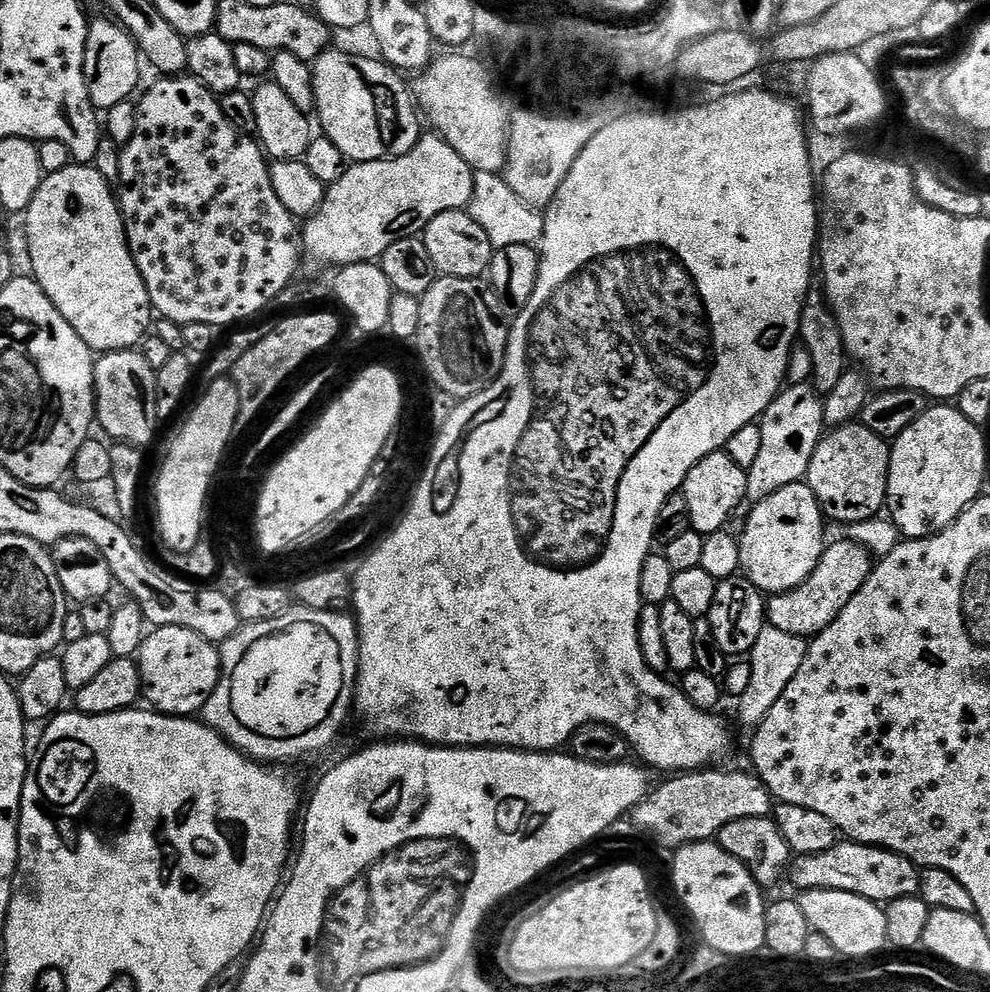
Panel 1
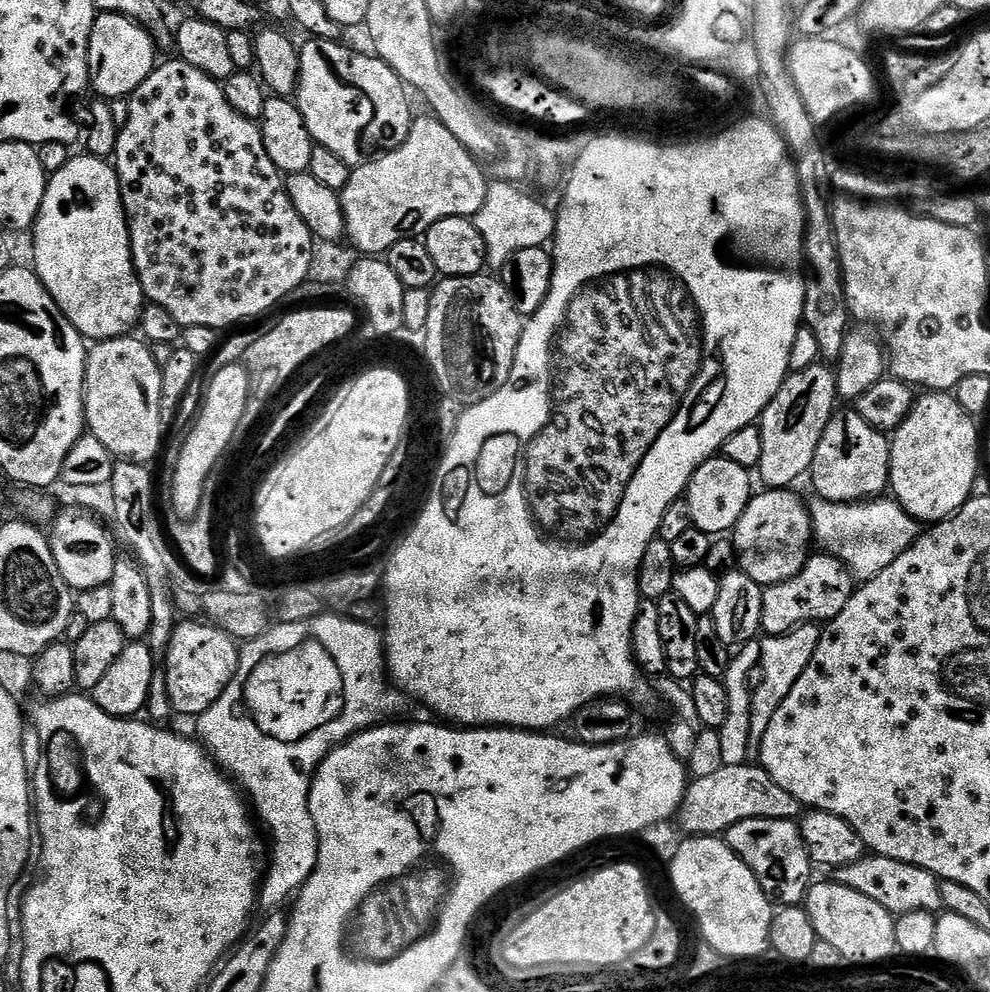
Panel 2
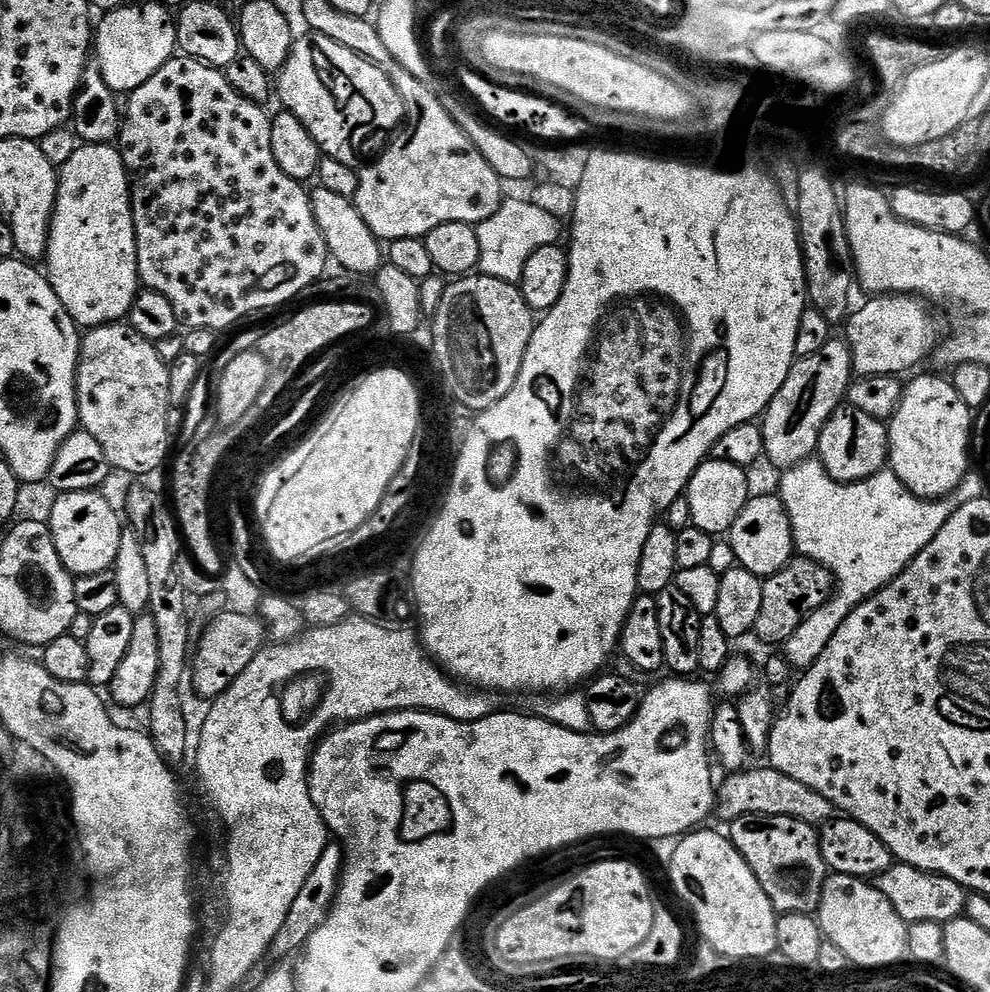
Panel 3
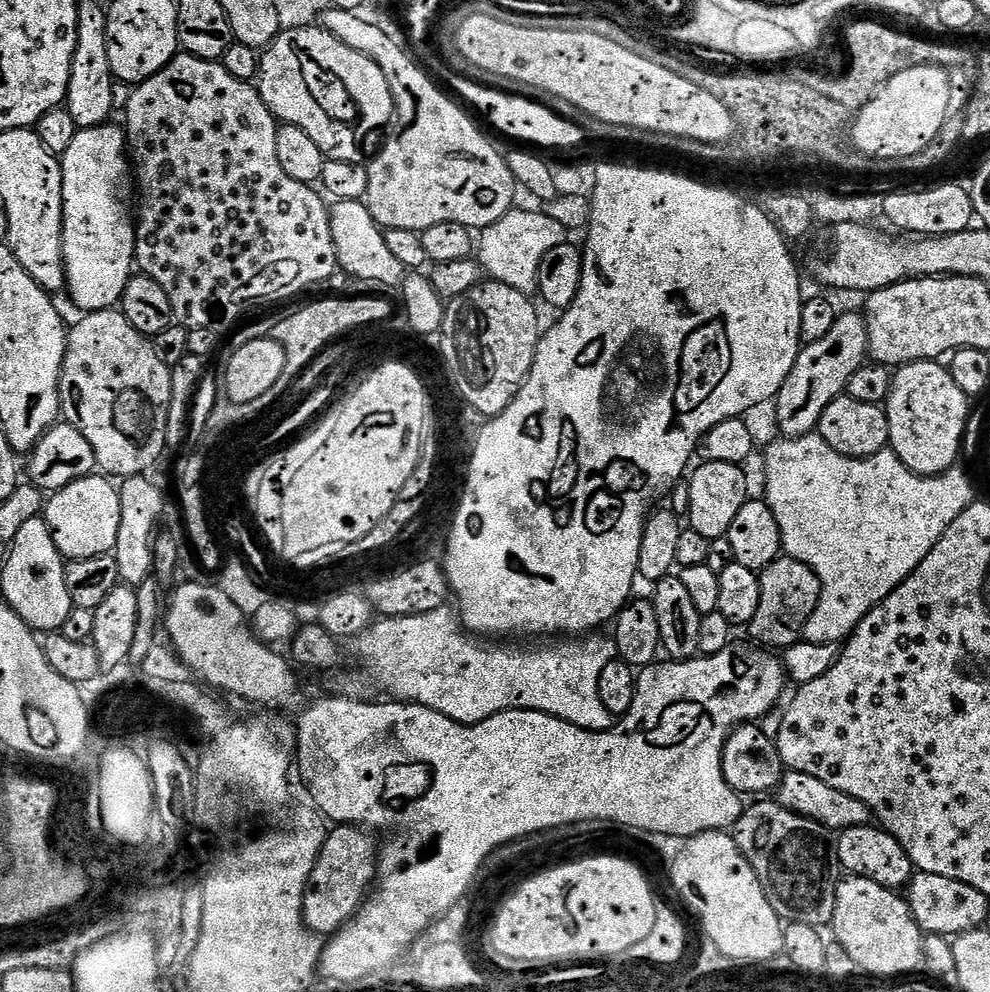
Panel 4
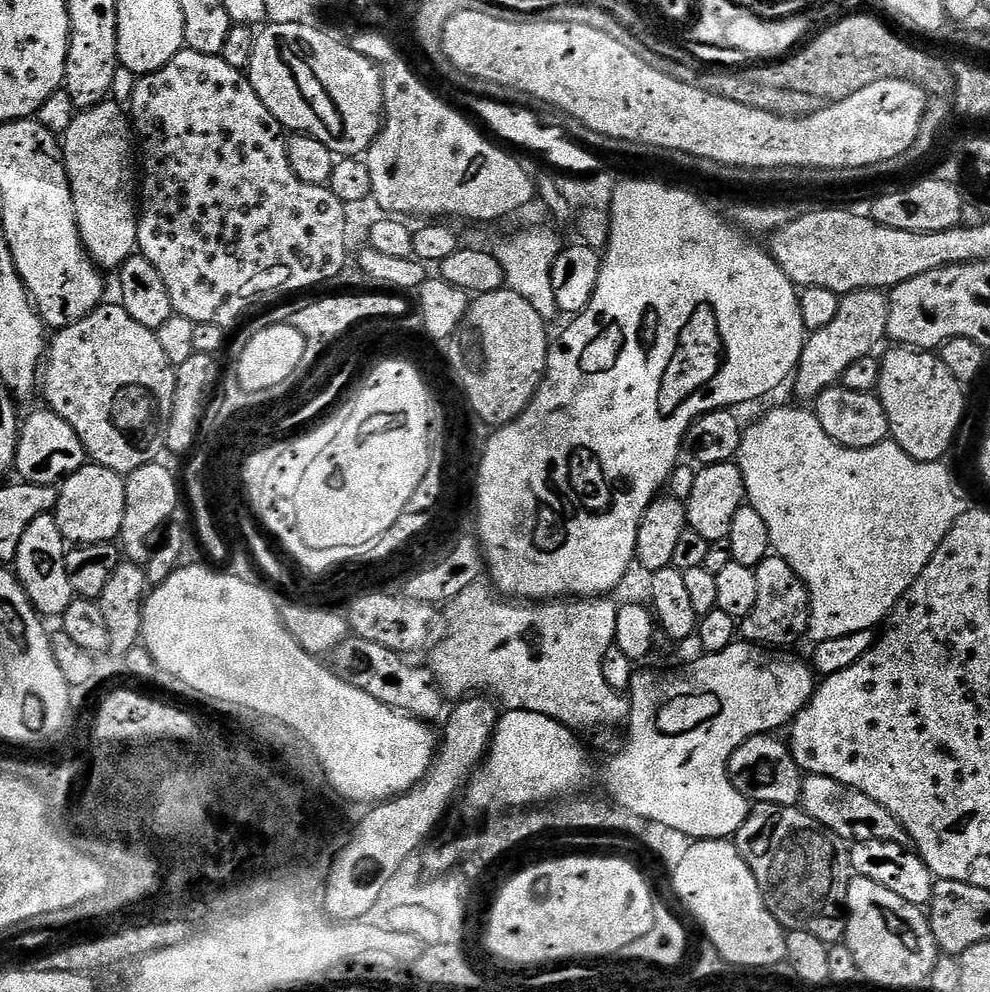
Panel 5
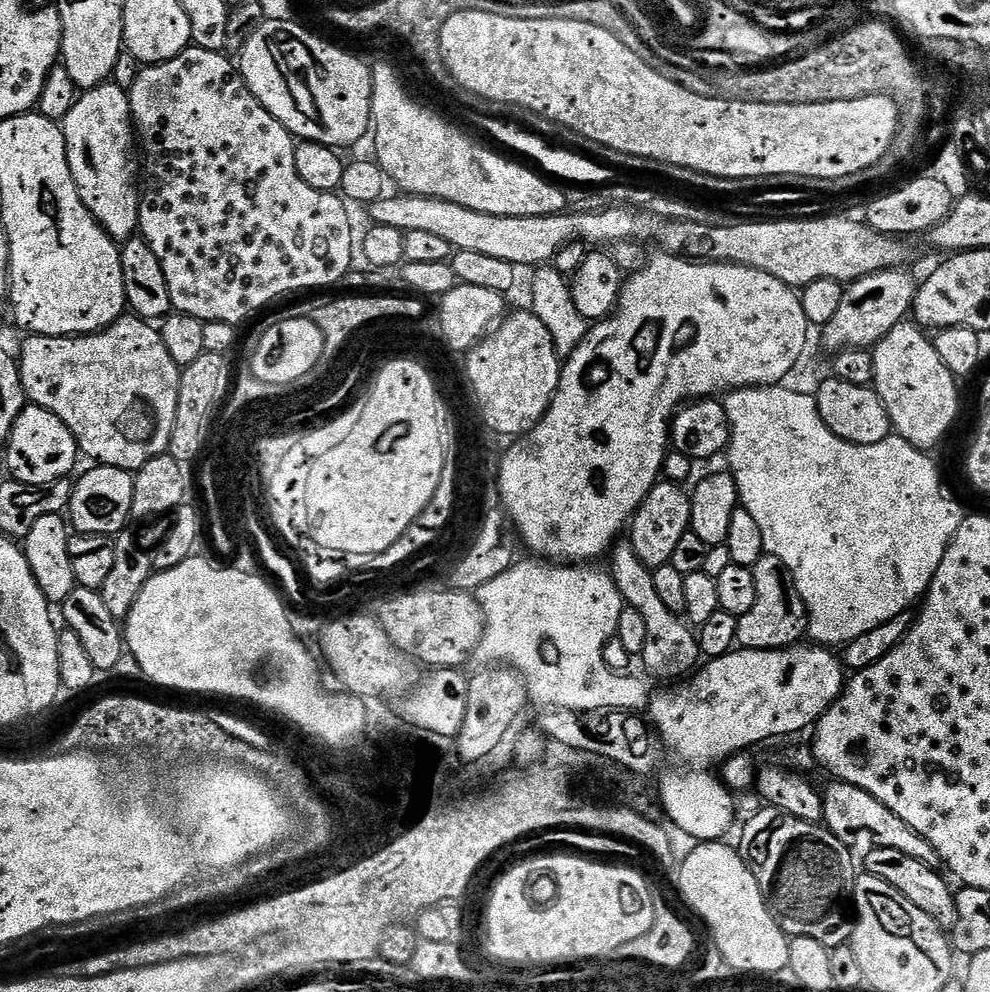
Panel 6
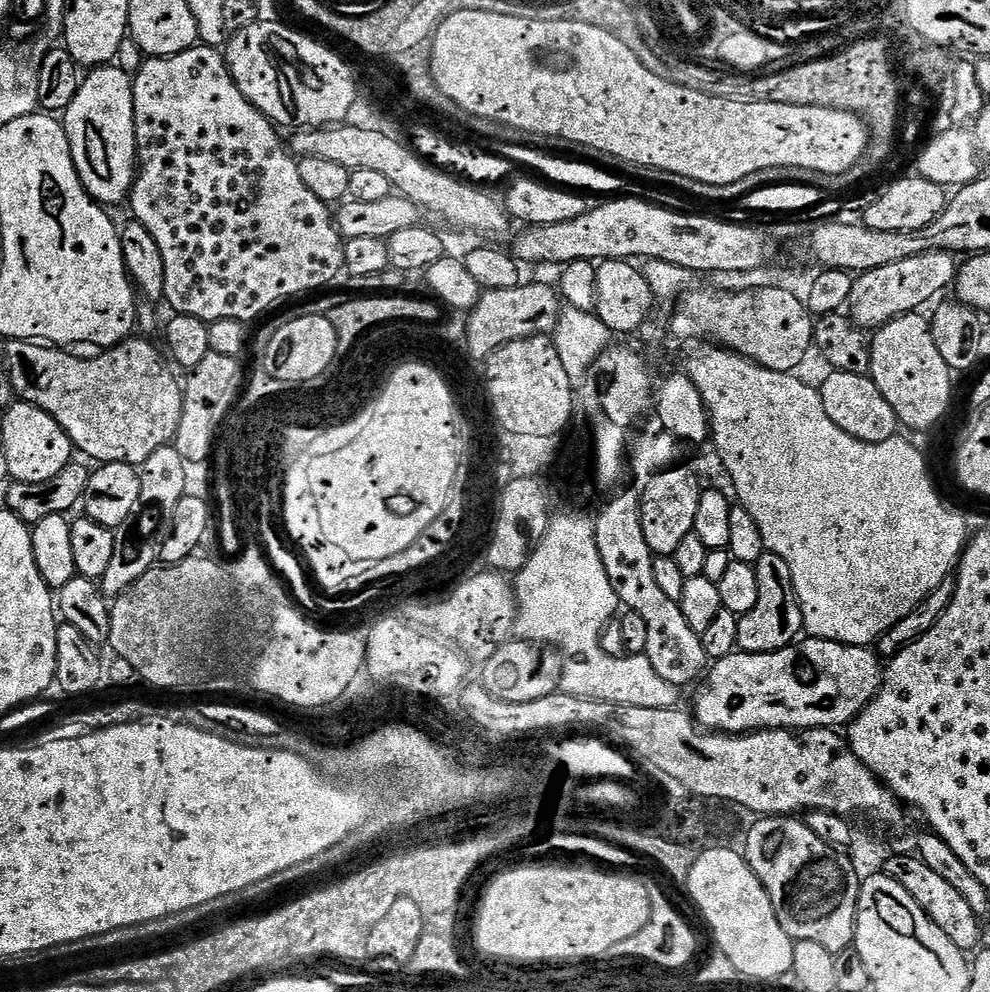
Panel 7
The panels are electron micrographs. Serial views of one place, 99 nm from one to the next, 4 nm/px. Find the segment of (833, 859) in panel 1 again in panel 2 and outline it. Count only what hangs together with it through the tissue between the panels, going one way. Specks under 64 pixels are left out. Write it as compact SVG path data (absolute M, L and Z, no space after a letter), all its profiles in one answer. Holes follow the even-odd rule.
M866 854L856 862L835 869L834 879L837 884L850 886L852 890L866 894L866 898L874 898L874 902L891 912L893 917L910 914L914 910L939 913L944 907L939 876L930 870L922 870L922 866L898 862L894 858Z

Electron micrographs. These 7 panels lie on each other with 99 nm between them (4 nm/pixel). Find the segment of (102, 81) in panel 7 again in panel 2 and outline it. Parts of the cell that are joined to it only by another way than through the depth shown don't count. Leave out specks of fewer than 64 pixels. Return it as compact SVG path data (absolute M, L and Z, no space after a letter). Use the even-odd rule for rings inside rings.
M81 154L81 156L73 155L66 162L66 166L62 166L62 170L51 173L46 186L46 194L42 198L42 206L38 210L38 218L30 229L30 235L32 235L33 260L31 263L34 265L36 277L46 286L46 290L50 294L50 298L54 298L58 310L62 310L62 314L78 329L85 341L113 340L119 336L129 335L139 325L140 312L144 308L146 301L144 299L144 291L140 285L140 279L136 273L136 267L132 261L132 235L128 233L128 219L124 213L120 183L116 177L115 167L107 159L87 154Z

